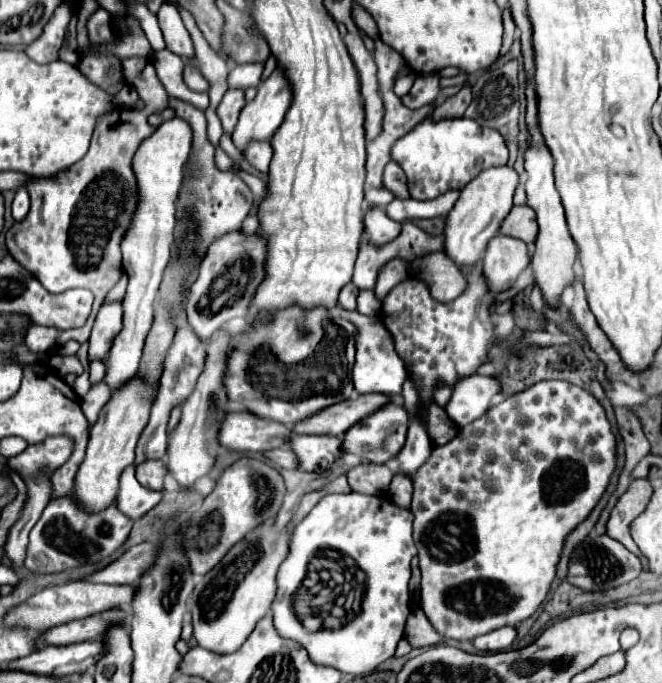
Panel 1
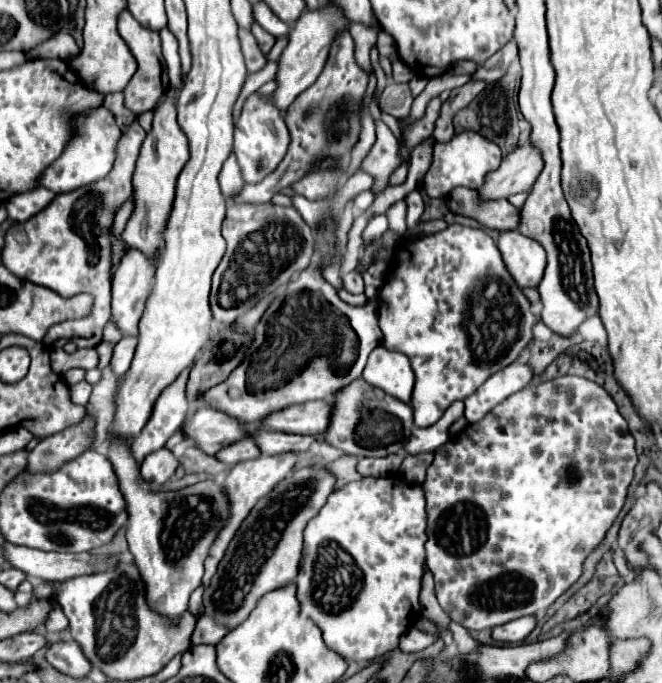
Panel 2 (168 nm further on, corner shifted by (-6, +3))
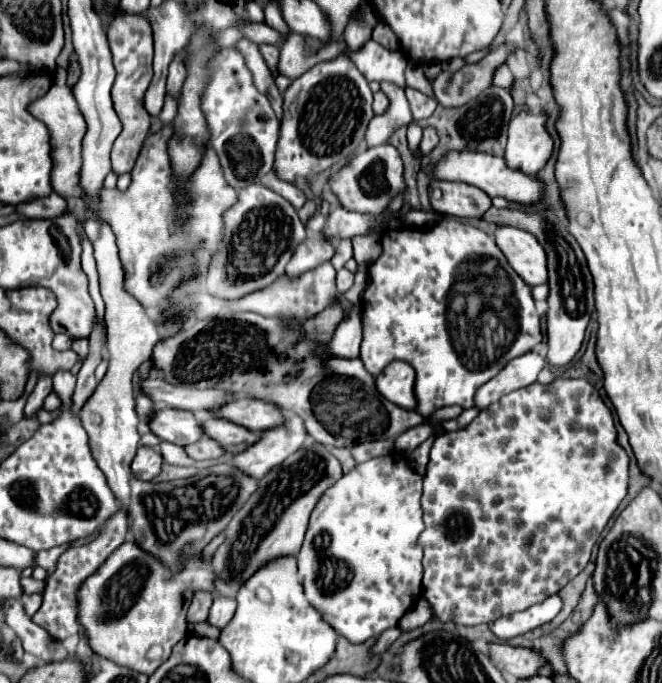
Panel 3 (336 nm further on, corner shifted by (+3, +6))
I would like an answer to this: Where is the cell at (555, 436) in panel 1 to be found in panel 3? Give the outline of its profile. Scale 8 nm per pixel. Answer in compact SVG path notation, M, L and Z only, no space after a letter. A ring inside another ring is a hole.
M557 379L549 385L533 383L525 389L517 389L501 401L485 407L477 419L473 419L467 427L453 431L453 433L441 433L435 435L433 447L431 447L431 459L425 473L423 483L423 519L425 519L425 531L419 537L419 545L425 551L423 557L423 597L431 603L435 617L453 623L463 625L481 625L481 623L493 623L499 617L511 615L515 611L523 611L531 605L543 603L547 597L559 593L571 579L575 579L585 565L589 563L593 545L597 543L599 535L603 533L605 525L609 523L611 515L617 511L619 503L627 495L627 465L629 457L625 449L617 443L617 429L613 423L613 415L595 391L593 385L589 385L585 379Z

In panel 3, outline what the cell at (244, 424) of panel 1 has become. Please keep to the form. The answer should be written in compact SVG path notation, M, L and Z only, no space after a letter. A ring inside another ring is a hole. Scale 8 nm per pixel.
M155 409L149 419L149 429L159 439L181 447L203 437L201 423L193 417L193 413L179 409Z

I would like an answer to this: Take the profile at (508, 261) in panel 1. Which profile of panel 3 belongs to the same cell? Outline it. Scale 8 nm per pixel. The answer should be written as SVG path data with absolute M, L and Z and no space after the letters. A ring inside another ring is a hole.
M497 227L495 241L499 249L505 253L511 267L519 273L519 277L535 287L547 283L547 255L541 243L529 231L517 227Z

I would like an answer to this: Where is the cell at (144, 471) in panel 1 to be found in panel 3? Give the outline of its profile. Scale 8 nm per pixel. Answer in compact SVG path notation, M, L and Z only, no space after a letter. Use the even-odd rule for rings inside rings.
M139 447L137 455L131 463L131 471L137 479L141 481L151 481L153 477L157 477L161 473L161 465L163 465L163 457L159 451L155 451L153 447Z

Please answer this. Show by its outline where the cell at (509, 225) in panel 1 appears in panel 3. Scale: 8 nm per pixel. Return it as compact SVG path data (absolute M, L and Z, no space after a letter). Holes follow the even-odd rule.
M431 179L429 183L429 201L435 213L461 219L481 219L481 215L491 207L491 199L481 189L467 183L439 179Z

